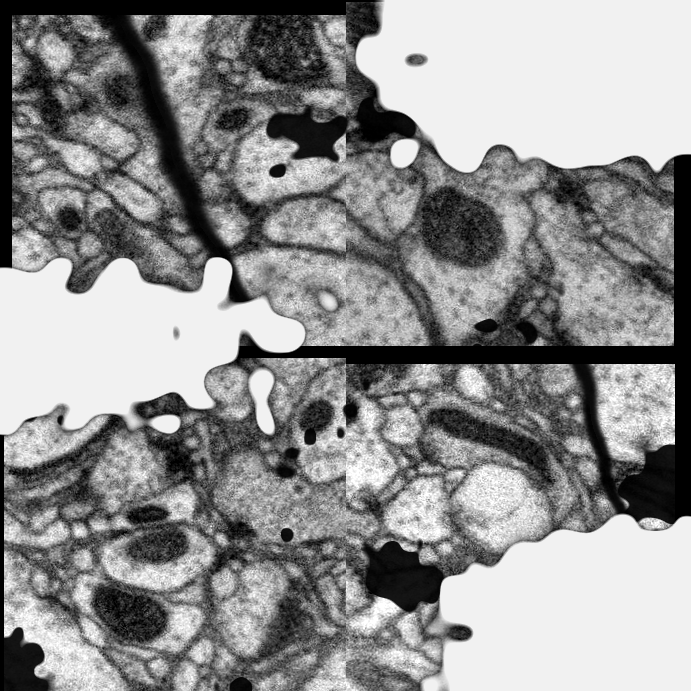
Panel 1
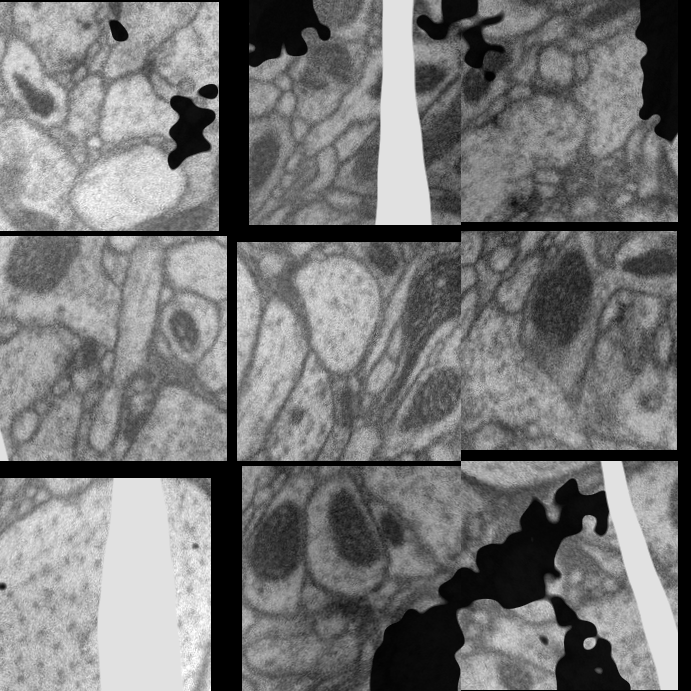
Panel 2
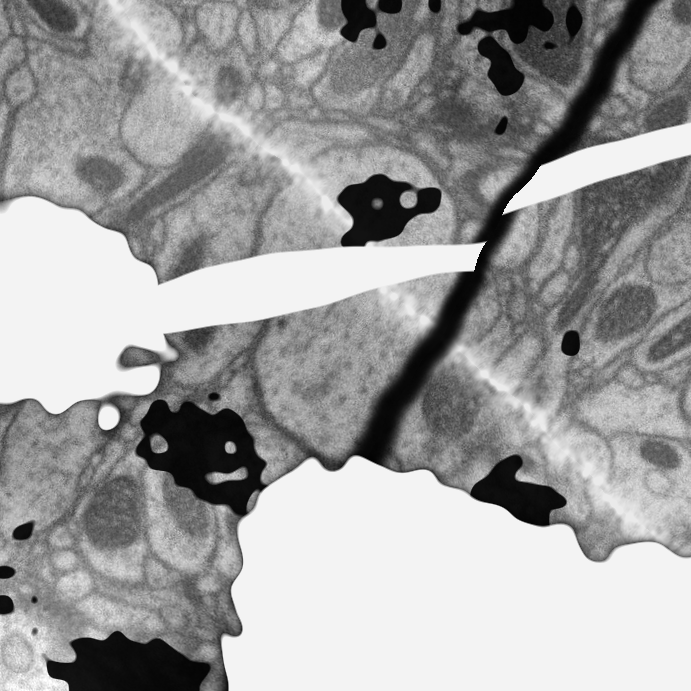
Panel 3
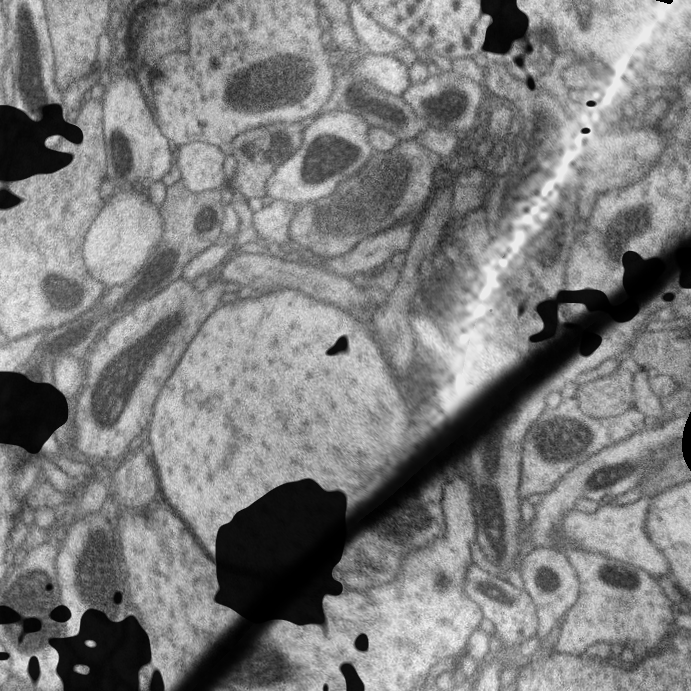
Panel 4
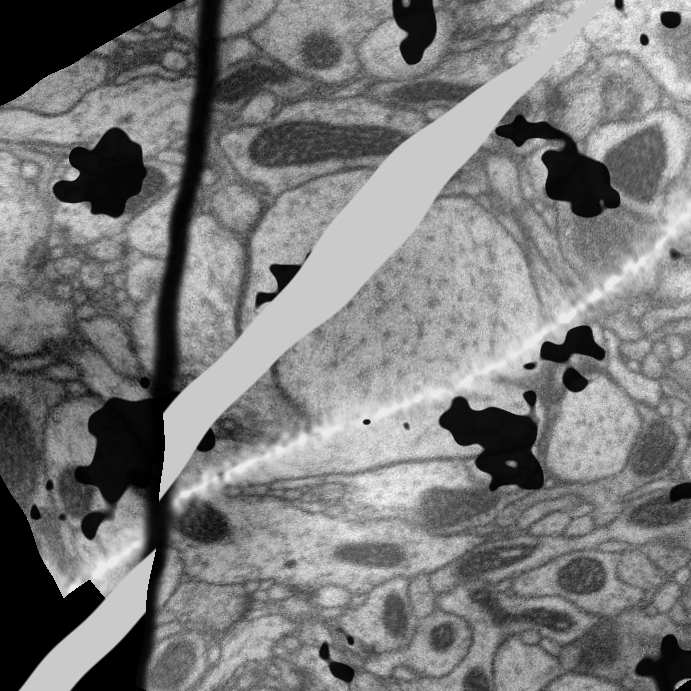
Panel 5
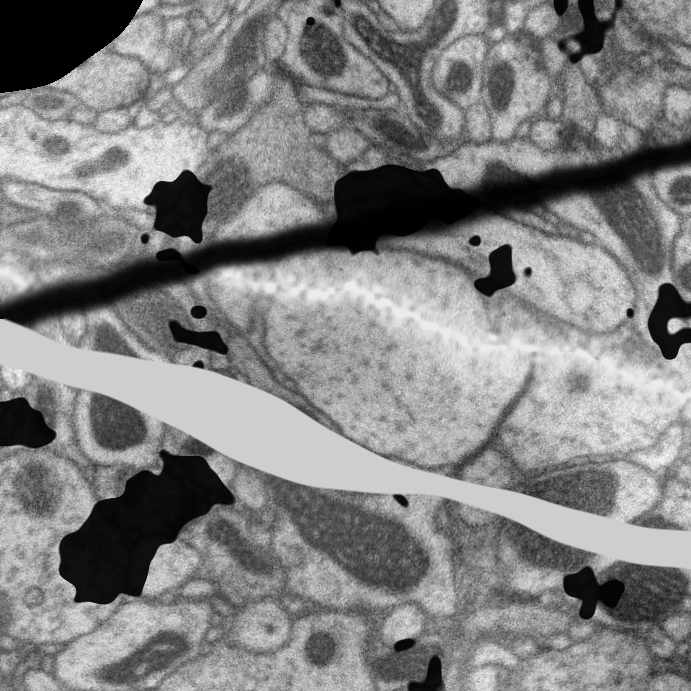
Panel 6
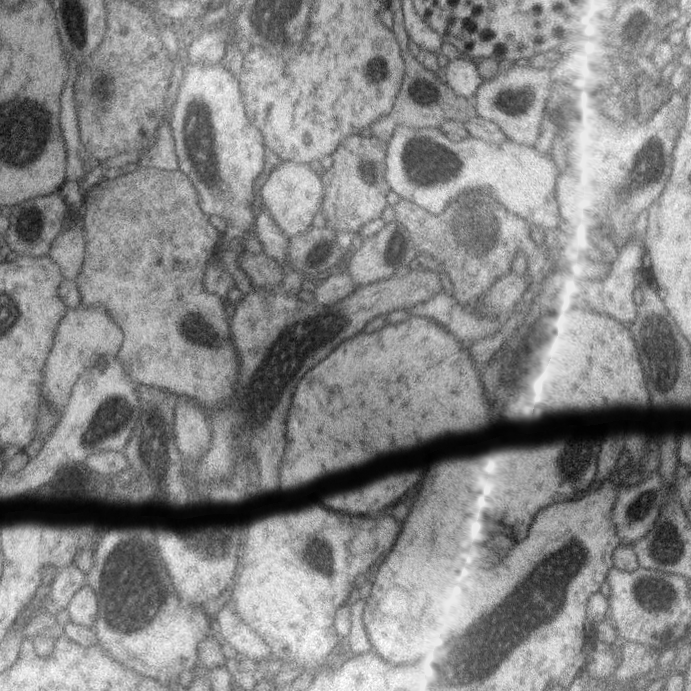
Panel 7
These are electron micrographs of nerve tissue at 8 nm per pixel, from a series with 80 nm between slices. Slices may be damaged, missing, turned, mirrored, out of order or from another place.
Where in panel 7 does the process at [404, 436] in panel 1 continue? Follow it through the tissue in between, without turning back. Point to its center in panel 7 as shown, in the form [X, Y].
[293, 193]

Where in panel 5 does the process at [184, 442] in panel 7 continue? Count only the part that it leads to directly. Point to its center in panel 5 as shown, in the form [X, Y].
[257, 110]

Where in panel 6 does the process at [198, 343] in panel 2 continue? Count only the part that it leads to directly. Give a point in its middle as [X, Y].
[459, 72]

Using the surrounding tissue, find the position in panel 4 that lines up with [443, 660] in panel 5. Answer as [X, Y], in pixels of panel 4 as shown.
[562, 583]

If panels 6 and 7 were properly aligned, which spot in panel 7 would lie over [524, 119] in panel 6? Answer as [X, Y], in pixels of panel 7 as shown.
[613, 601]

